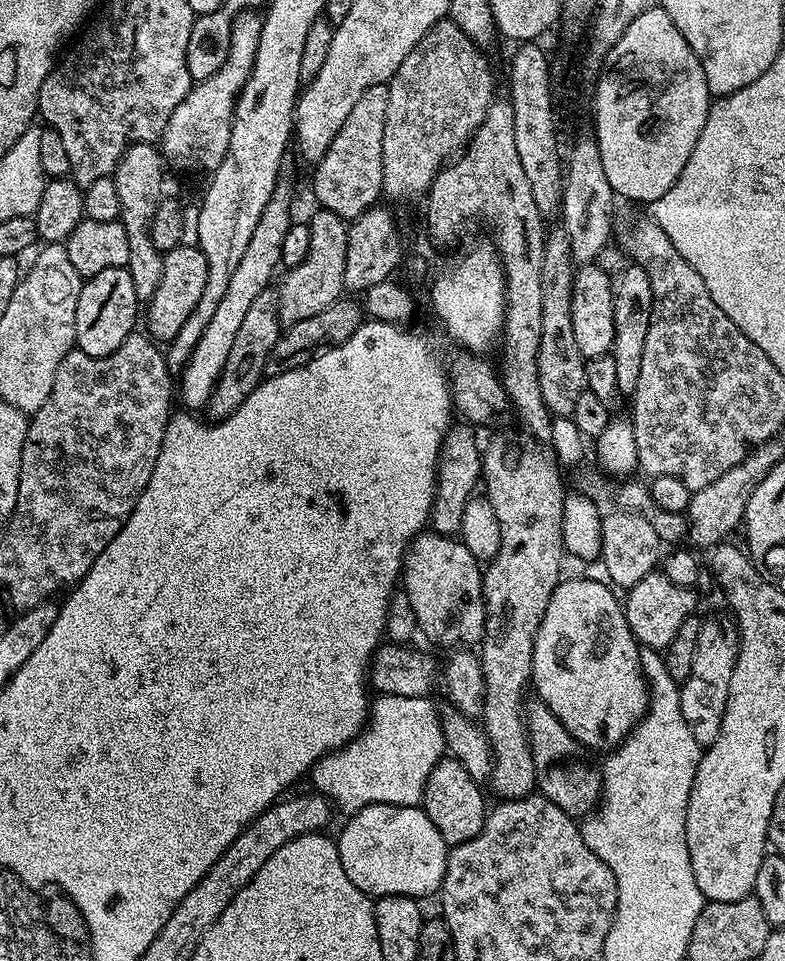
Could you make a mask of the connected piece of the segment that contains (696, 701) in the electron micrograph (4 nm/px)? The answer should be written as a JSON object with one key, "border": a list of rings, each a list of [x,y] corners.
{"border":[[[731,619],[707,620],[700,625],[698,650],[694,650],[694,666],[690,678],[680,684],[682,718],[690,726],[690,734],[702,745],[713,744],[722,730],[722,718],[726,710],[726,698],[730,694],[730,674],[734,674],[734,662],[740,653],[740,634]]]}

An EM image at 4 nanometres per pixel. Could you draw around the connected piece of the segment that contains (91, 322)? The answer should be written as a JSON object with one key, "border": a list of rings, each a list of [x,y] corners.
{"border":[[[107,268],[102,274],[87,277],[81,283],[76,315],[76,348],[91,356],[105,356],[130,335],[136,324],[136,287],[127,268]]]}

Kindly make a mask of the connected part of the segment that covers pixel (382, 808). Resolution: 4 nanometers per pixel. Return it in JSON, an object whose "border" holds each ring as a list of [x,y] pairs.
{"border":[[[374,803],[353,813],[347,820],[336,841],[339,846],[339,858],[346,876],[358,890],[370,898],[381,896],[411,896],[421,898],[430,893],[437,893],[444,880],[446,862],[450,851],[438,828],[434,826],[424,810],[418,806],[396,807],[384,803]]]}

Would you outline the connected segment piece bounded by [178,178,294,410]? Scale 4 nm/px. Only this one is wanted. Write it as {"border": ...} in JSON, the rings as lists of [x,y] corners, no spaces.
{"border":[[[281,178],[276,182],[276,189],[270,194],[270,202],[266,202],[266,210],[262,210],[262,218],[258,218],[258,226],[254,226],[254,235],[250,237],[245,252],[242,253],[242,262],[234,269],[234,274],[223,281],[224,293],[216,304],[216,309],[208,316],[196,345],[192,348],[192,357],[184,368],[184,373],[178,376],[178,400],[185,409],[203,409],[207,405],[210,394],[226,366],[226,358],[230,358],[230,349],[234,346],[234,338],[242,327],[249,307],[254,303],[258,294],[269,291],[268,284],[277,275],[276,268],[281,267],[282,242],[286,239],[286,230],[294,222],[292,216],[292,188]]]}

